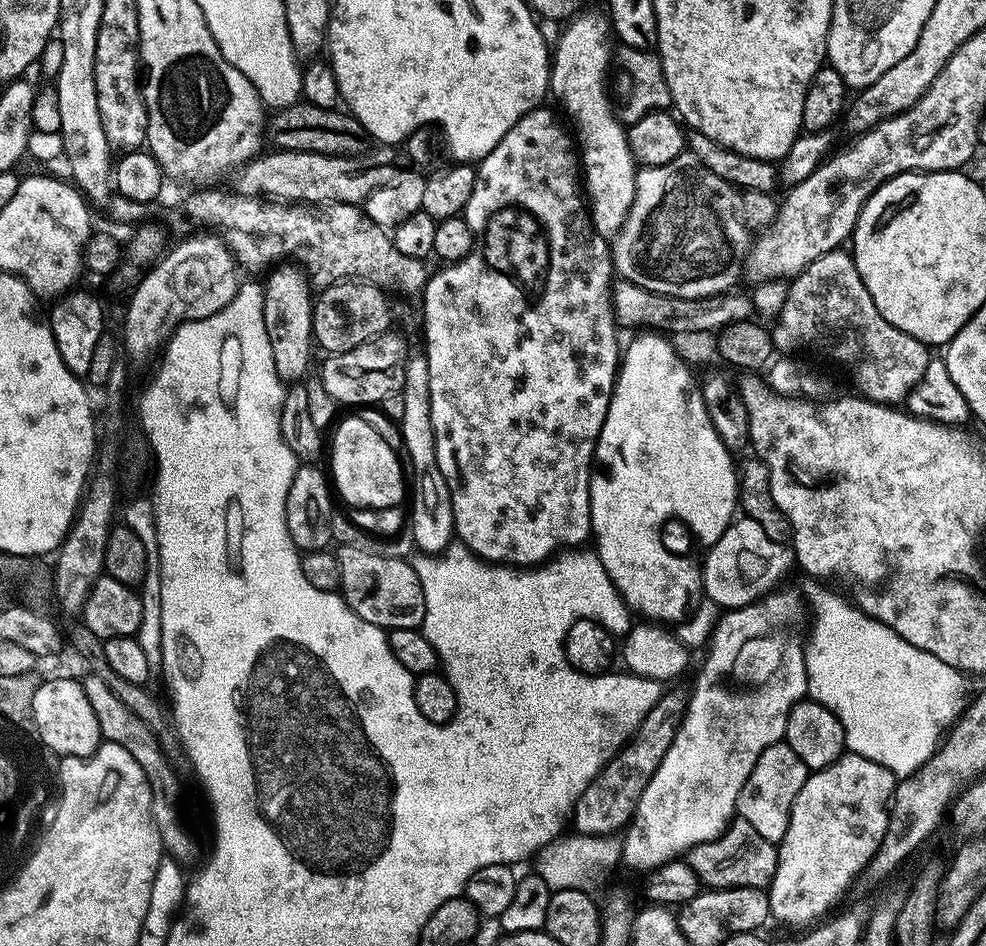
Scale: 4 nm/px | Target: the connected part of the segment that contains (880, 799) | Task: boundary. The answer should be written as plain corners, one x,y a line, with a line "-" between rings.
845,751
843,756
825,768
817,768
798,790
790,813
788,829
776,850
776,873
768,885
768,910
773,917
788,924
806,924
823,917
828,907
847,890
852,879
863,873
864,867
874,858
878,846
888,829
889,801
896,791
898,778
886,766

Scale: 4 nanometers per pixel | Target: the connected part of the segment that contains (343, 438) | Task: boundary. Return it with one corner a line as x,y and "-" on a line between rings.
356,416
342,420
335,425
336,433
330,436
330,480
334,485
335,495
339,499
341,496
352,508
401,507
406,500
404,472
400,469
400,460
396,457
395,450
388,445
387,438
374,425
367,424

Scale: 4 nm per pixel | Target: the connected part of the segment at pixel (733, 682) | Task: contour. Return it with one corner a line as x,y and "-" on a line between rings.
780,590
773,591
757,600
755,604
747,604
745,608
734,608
721,615
706,648
708,657
705,658
704,665
701,666
700,673
696,676
696,689
691,689
688,697
688,709
684,715
682,726
678,730
670,750
666,750
666,758
662,758
658,770
654,770
654,778
650,778
650,786
646,786
646,790
642,790
642,798
638,802
636,813
633,814
631,824
623,833
623,867
633,868
636,872
647,874
653,868
661,868
663,864
669,864
670,861
683,857
694,846
718,838
732,823
736,816
738,794
742,790
746,778
750,778
750,770
754,770
754,762
758,762
758,754
762,754
762,750
766,750
766,746
779,744
783,741
786,718
790,714
790,710
800,700
808,696
808,675
806,674
806,662
804,661
805,641
802,639
802,632
800,636
799,626
796,625
799,620
800,612
796,609
795,602
790,597
783,596

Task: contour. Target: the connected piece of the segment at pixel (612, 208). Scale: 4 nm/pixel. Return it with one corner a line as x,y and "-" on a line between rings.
584,15
567,21
565,28
568,29
554,44
550,56
550,92
560,99
561,106
572,119
592,225
600,236
611,238
620,228
634,200
638,165
628,146
625,125
620,123
619,115
614,111
609,89
608,92
604,89
604,79
608,76
609,21
603,15

